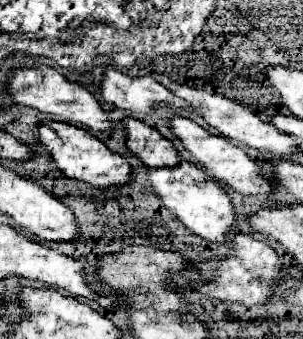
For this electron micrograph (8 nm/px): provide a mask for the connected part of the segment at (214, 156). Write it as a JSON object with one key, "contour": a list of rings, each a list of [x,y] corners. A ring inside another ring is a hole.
{"contour":[[[174,116],[168,120],[170,122],[170,132],[184,144],[184,148],[198,160],[198,166],[208,170],[214,180],[228,184],[230,188],[242,192],[242,194],[256,194],[256,196],[268,196],[270,192],[270,182],[266,180],[264,172],[260,170],[260,166],[248,156],[244,154],[242,148],[230,144],[224,136],[214,136],[208,130],[204,130],[200,124],[196,124],[194,120],[182,118],[182,116]]]}

